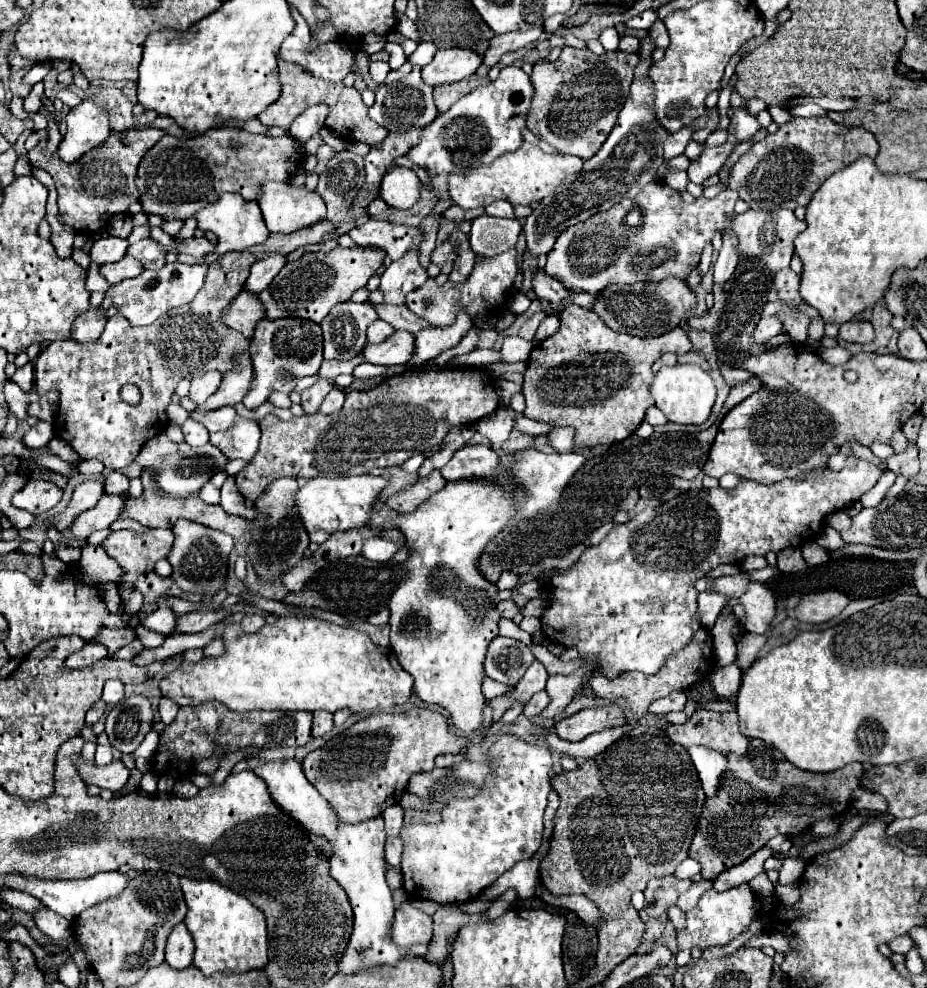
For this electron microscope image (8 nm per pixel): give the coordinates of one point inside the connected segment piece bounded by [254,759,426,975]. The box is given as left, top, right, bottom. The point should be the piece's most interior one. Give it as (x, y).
(357, 863)

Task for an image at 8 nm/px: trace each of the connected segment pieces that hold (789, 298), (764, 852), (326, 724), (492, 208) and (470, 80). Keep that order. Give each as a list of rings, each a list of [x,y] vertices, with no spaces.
[[[790,267],[778,271],[774,275],[774,285],[778,289],[778,299],[786,301],[788,305],[800,301],[800,293],[798,293],[798,285],[800,285],[800,275],[796,275]]]
[[[770,847],[758,849],[748,861],[740,863],[740,865],[724,871],[724,873],[720,873],[720,877],[714,879],[714,887],[716,887],[718,891],[728,891],[728,889],[738,887],[738,885],[742,885],[742,883],[750,883],[756,875],[760,875],[760,873],[764,871],[764,869],[762,869],[762,867],[764,867],[764,861],[766,861],[768,857],[772,857],[772,855],[774,855],[774,851],[772,851]]]
[[[314,711],[314,723],[312,723],[312,737],[322,737],[334,727],[330,711]]]
[[[500,199],[500,201],[492,201],[490,205],[486,205],[486,213],[494,215],[494,217],[514,217],[514,209],[508,201]]]
[[[470,75],[466,77],[464,81],[458,81],[458,83],[452,83],[452,85],[440,85],[434,89],[434,99],[436,99],[436,107],[440,113],[448,111],[460,97],[468,95],[472,89],[480,87],[488,83],[488,77],[478,77],[478,75]]]

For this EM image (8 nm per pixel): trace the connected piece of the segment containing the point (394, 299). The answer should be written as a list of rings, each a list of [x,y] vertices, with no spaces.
[[[422,231],[420,235],[414,237],[414,245],[404,253],[404,257],[398,261],[392,261],[382,273],[380,289],[384,291],[384,303],[396,303],[396,305],[404,303],[404,297],[428,279],[426,269],[418,261],[418,255],[420,255],[418,249],[424,239],[426,237]]]

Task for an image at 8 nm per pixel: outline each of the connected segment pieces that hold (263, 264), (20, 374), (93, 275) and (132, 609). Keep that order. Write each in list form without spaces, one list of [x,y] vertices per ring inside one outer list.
[[[280,253],[256,261],[250,269],[250,277],[246,279],[248,289],[258,295],[262,289],[266,289],[272,283],[272,279],[280,273],[284,263],[286,263],[286,255],[280,255]]]
[[[28,363],[26,367],[20,367],[16,369],[16,373],[10,377],[22,391],[32,391],[34,387],[34,369],[32,369],[32,363]]]
[[[94,261],[90,263],[90,271],[88,271],[86,285],[88,285],[88,291],[102,291],[102,293],[106,293],[111,287],[111,284],[102,277],[102,273],[100,273],[100,265],[94,263]]]
[[[124,587],[124,591],[120,591],[120,599],[126,613],[138,613],[138,609],[142,607],[144,595],[136,587]]]

